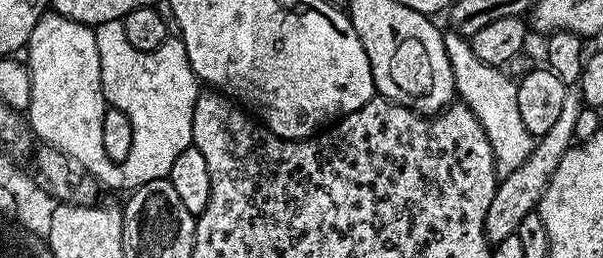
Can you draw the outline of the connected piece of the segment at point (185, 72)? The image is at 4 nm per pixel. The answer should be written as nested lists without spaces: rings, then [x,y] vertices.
[[[121,21],[94,27],[94,35],[96,48],[100,48],[100,76],[107,103],[124,112],[132,126],[132,148],[124,167],[111,175],[111,188],[129,192],[148,180],[169,178],[176,156],[192,145],[192,112],[200,93],[185,44],[181,37],[171,36],[160,48],[140,52],[128,44]]]

